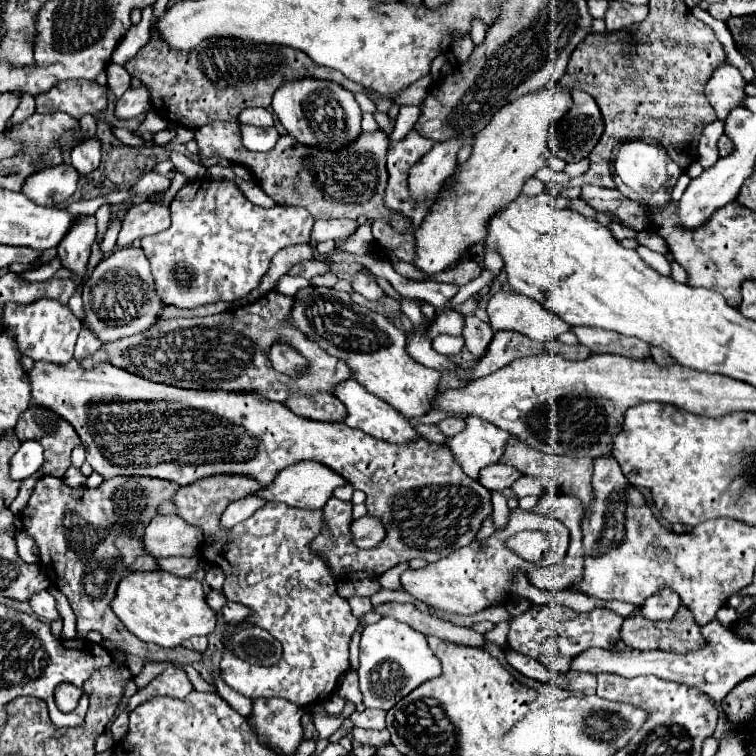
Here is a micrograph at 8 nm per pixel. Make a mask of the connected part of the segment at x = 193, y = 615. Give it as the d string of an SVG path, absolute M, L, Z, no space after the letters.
M167 571L125 575L117 585L111 609L135 637L161 647L177 647L187 637L207 635L215 629L215 613L205 601L203 585L193 577L177 577Z

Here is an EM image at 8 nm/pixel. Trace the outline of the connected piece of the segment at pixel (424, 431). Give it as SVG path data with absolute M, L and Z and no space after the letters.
M420 424L415 430L421 435L421 439L429 441L429 443L443 443L445 435L435 427L435 425Z

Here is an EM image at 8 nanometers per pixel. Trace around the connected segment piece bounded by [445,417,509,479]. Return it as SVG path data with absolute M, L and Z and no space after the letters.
M467 417L465 429L453 437L447 437L445 445L451 449L461 469L469 477L477 479L481 467L499 461L507 437L509 437L507 431L491 423L477 417Z

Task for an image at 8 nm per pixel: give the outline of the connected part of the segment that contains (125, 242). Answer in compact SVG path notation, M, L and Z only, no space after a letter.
M145 201L127 211L121 231L117 237L117 247L129 247L135 239L143 239L147 235L155 235L165 231L171 225L169 207Z

